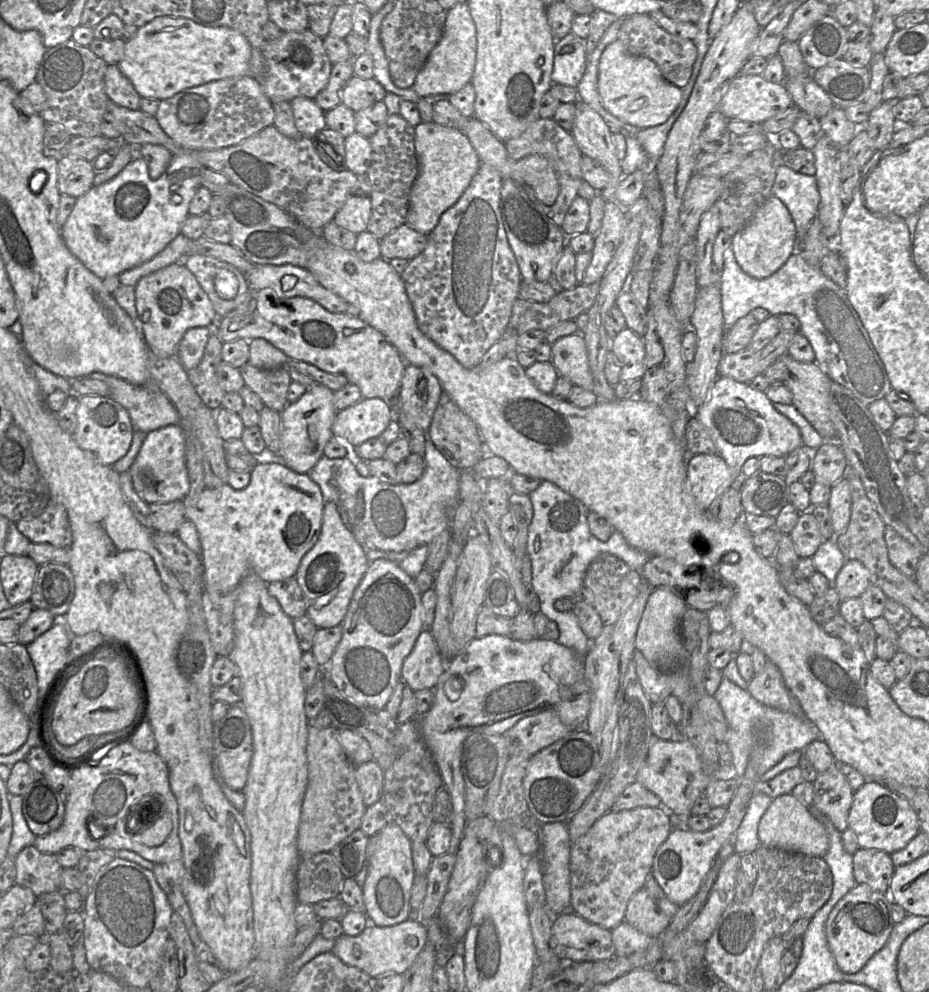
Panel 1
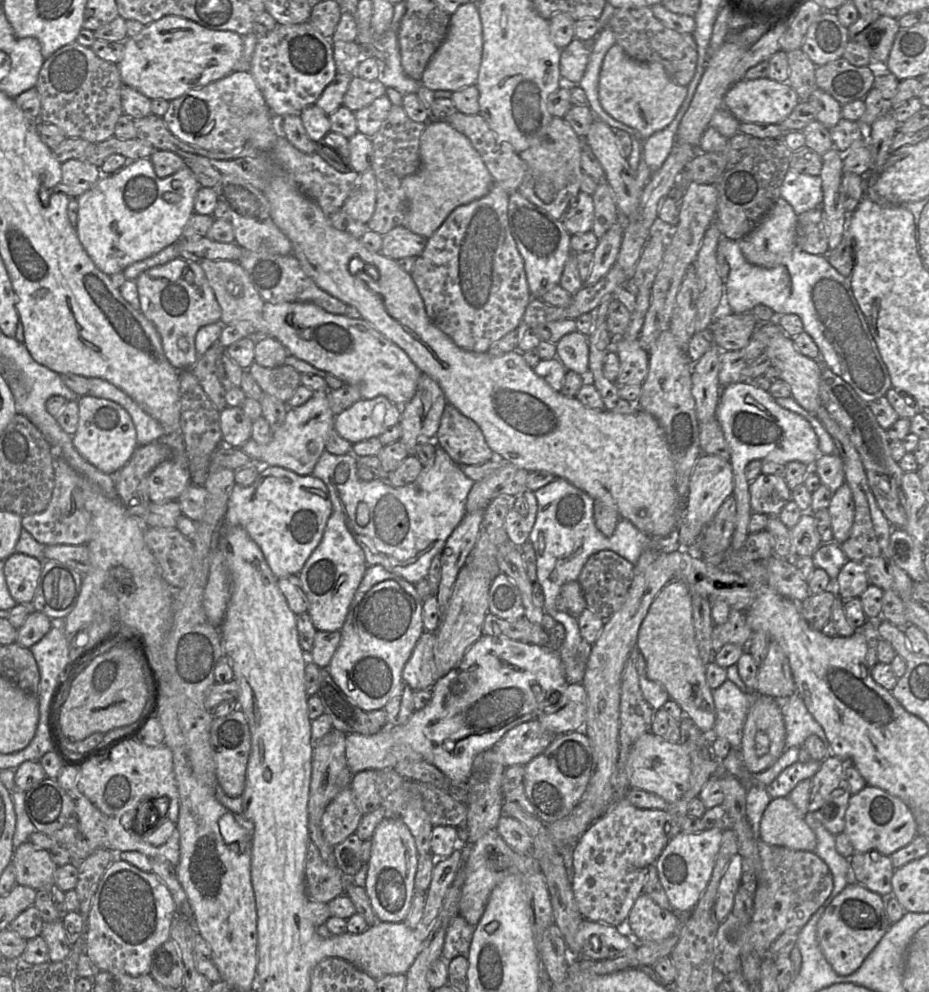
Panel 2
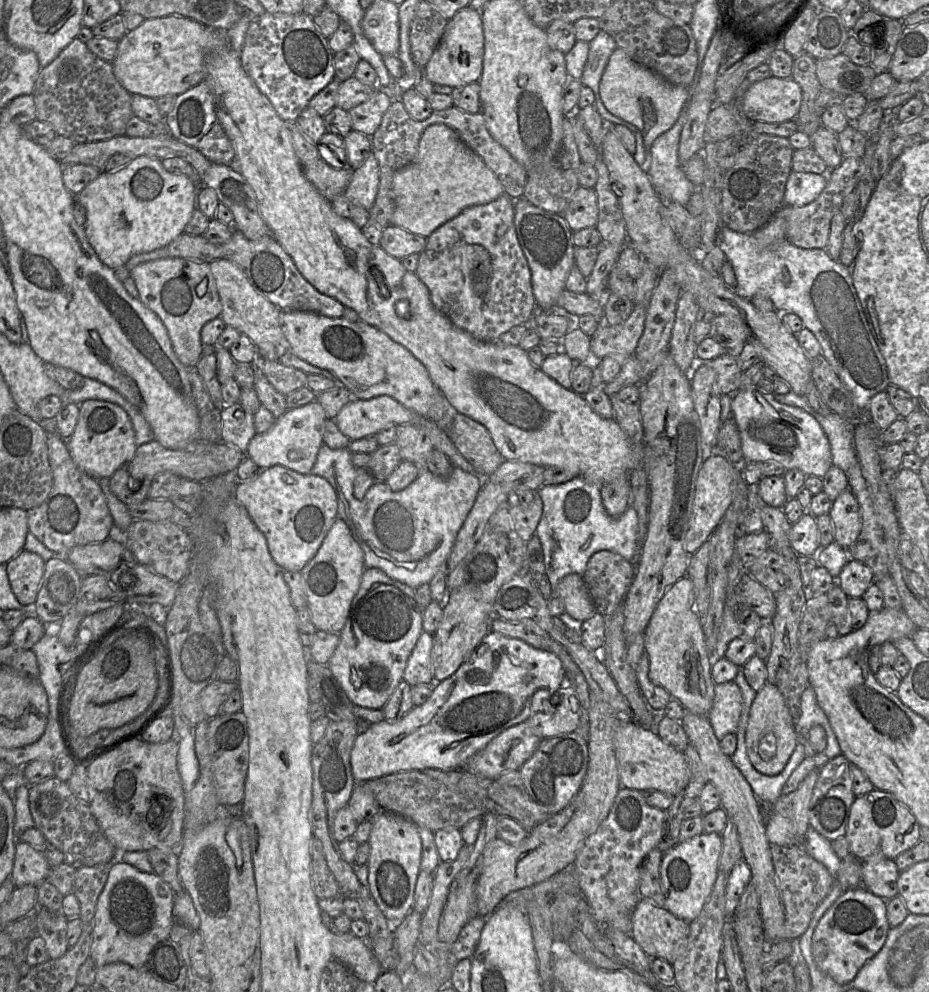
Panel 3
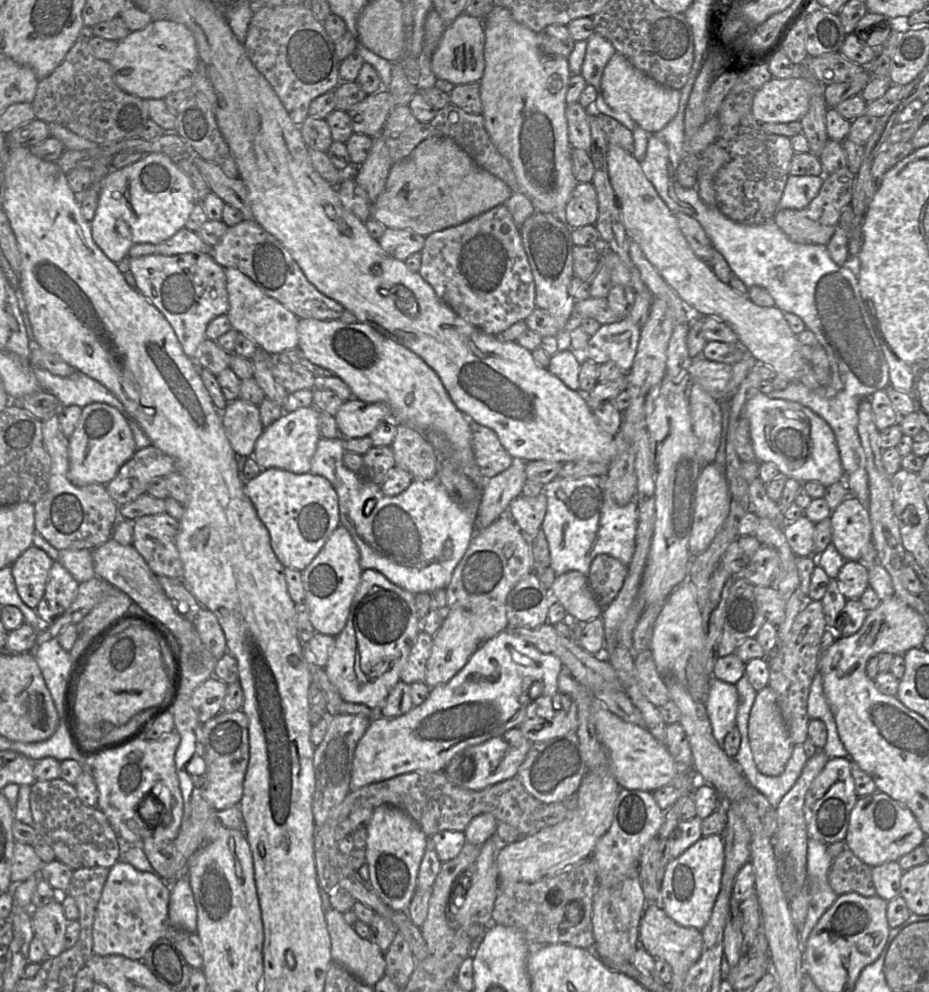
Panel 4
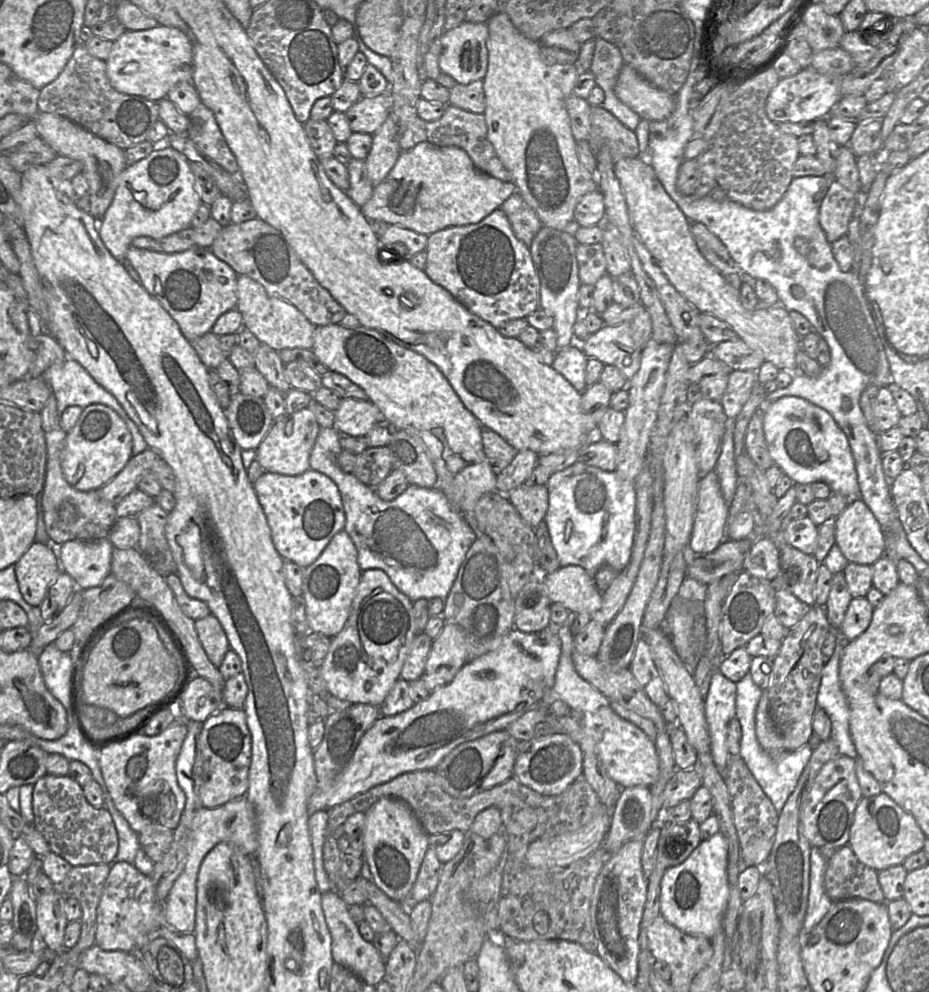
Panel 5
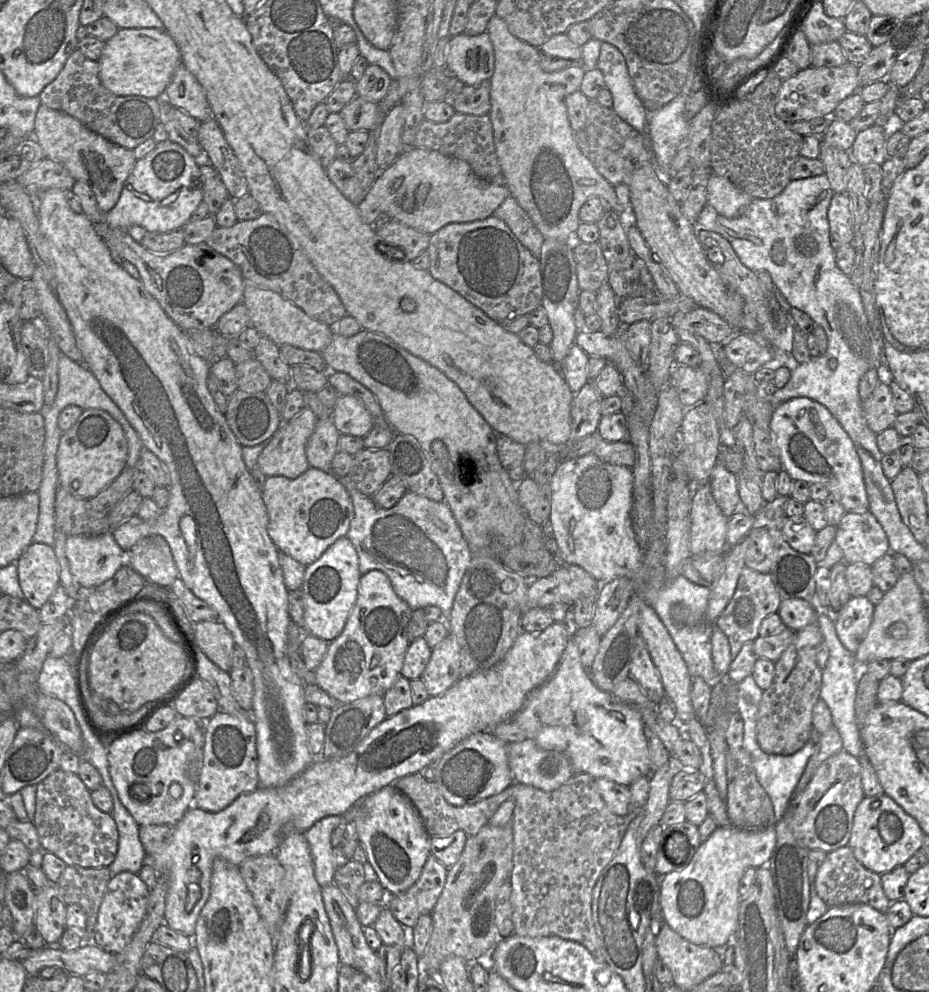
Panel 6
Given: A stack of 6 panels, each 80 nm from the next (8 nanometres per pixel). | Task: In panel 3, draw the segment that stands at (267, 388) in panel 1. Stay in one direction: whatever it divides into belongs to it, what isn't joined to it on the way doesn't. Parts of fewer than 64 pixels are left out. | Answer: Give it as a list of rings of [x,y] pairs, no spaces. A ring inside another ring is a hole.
[[[256,358],[256,366],[257,371],[284,396],[306,386],[307,374],[297,368],[287,367],[278,361],[269,361],[264,358]]]

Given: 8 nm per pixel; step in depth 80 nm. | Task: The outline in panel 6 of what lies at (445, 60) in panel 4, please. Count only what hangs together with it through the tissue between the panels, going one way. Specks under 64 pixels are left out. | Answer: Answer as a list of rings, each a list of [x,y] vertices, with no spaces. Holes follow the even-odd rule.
[[[487,30],[478,35],[463,32],[450,37],[446,68],[465,85],[489,80],[494,67],[494,49]]]

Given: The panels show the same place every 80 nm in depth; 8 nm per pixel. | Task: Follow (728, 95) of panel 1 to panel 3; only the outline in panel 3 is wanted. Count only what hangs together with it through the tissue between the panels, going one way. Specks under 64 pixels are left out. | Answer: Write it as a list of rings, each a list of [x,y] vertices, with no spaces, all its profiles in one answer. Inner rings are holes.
[[[771,76],[752,84],[742,97],[742,111],[752,122],[782,123],[796,119],[802,103],[800,85],[792,78]]]

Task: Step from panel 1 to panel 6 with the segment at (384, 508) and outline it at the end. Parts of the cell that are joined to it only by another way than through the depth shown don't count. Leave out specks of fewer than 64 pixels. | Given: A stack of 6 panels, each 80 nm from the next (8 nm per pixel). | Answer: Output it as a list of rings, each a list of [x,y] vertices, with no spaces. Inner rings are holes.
[[[331,417],[317,419],[314,431],[306,445],[306,457],[310,467],[332,473],[331,463],[338,451],[340,435]],[[339,478],[343,483],[353,505],[353,518],[346,537],[353,544],[359,560],[359,571],[363,575],[370,570],[380,570],[390,579],[396,594],[411,609],[437,606],[446,617],[453,605],[462,577],[467,570],[473,553],[446,502],[433,501],[425,496],[406,491],[392,507],[378,507],[372,496],[361,493],[348,479]]]

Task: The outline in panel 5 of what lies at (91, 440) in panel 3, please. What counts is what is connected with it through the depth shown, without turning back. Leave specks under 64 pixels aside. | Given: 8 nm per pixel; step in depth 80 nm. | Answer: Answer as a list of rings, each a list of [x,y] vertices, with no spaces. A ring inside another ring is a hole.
[[[92,404],[83,409],[75,426],[66,434],[61,468],[71,487],[92,491],[114,479],[132,457],[132,437],[123,419],[108,406]]]

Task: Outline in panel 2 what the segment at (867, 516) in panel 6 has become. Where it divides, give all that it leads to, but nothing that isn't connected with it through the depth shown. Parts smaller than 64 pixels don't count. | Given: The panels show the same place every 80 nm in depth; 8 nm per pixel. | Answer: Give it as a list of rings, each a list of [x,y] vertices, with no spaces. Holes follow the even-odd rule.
[[[846,482],[834,493],[828,510],[832,522],[834,541],[842,544],[850,536],[855,510],[852,491]]]

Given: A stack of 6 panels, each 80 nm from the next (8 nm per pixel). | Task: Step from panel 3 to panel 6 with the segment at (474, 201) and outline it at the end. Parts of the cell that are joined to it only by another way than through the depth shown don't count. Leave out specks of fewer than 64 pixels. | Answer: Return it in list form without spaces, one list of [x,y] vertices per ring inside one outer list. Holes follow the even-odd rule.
[[[411,147],[402,150],[388,168],[378,172],[357,208],[368,225],[385,213],[393,220],[432,235],[447,224],[483,220],[493,215],[509,195],[505,185],[480,178],[461,159],[435,150]]]

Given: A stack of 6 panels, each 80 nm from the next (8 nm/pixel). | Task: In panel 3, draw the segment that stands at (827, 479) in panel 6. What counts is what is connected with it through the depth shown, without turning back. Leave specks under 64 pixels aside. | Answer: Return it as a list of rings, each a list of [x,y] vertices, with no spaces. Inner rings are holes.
[[[757,388],[739,390],[731,402],[746,462],[774,461],[786,470],[798,469],[807,476],[822,478],[834,465],[829,440],[818,421],[801,408],[781,404],[773,394]]]

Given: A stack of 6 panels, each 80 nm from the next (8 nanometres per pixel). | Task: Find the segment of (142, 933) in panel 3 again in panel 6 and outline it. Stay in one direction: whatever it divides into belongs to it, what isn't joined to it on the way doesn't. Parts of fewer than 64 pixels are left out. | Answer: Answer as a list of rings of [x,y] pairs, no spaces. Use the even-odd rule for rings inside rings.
[[[124,871],[112,876],[100,905],[91,941],[107,952],[113,954],[121,952],[130,942],[145,916],[150,892],[138,873]]]

